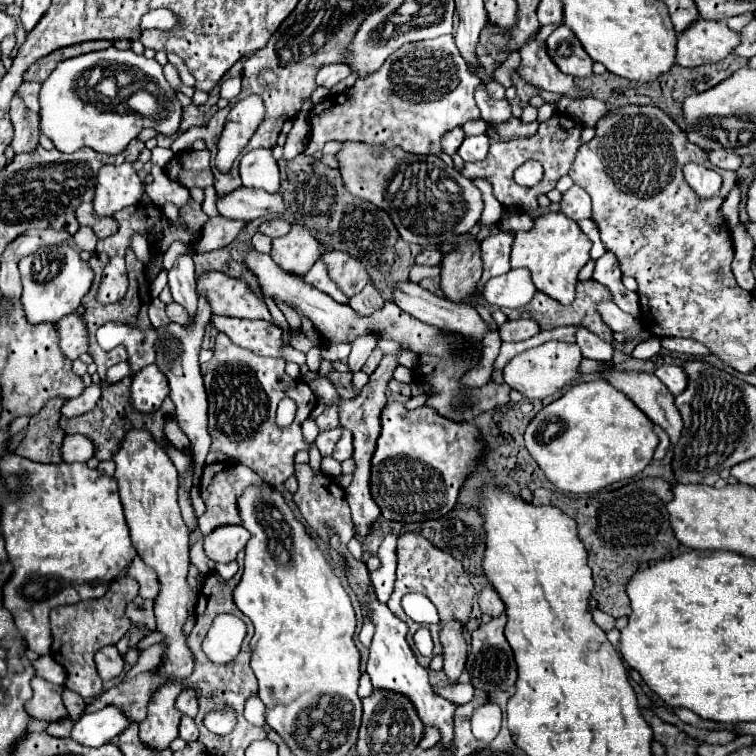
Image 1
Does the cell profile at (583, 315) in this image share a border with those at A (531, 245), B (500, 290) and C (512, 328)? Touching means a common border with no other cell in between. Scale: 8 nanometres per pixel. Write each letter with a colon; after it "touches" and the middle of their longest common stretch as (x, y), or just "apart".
A: touches (558, 300)
B: touches (521, 306)
C: touches (528, 318)

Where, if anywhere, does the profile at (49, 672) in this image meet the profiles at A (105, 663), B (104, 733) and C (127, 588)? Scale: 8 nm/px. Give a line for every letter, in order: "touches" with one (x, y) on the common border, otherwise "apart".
A: apart
B: apart
C: touches (61, 665)

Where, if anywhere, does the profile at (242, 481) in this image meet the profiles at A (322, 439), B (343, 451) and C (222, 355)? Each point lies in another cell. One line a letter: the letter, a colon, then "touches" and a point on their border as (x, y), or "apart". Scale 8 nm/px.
A: apart
B: apart
C: touches (256, 473)

